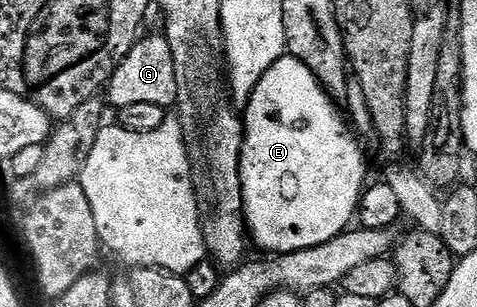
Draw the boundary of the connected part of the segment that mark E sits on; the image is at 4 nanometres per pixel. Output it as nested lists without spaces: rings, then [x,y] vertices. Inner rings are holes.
[[[289,54],[279,58],[263,74],[245,104],[242,156],[238,159],[238,169],[240,170],[240,182],[242,183],[242,215],[245,227],[248,229],[252,240],[254,236],[255,242],[266,251],[263,252],[266,254],[295,252],[312,246],[320,246],[324,242],[332,242],[332,238],[336,238],[341,232],[345,232],[351,227],[358,211],[358,199],[362,196],[364,185],[367,183],[366,160],[362,157],[362,148],[358,145],[357,138],[350,133],[350,128],[346,125],[345,118],[338,113],[339,105],[328,95],[325,88],[322,87],[322,83],[314,77],[312,70],[308,70],[308,66],[304,66],[304,62],[300,62],[295,56]]]

